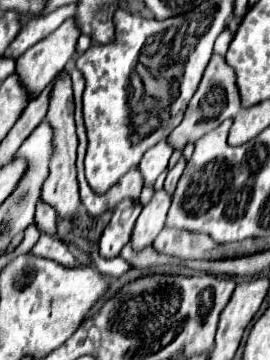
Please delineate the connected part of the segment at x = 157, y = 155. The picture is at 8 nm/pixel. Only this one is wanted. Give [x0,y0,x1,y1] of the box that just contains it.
[138,141,172,185]

